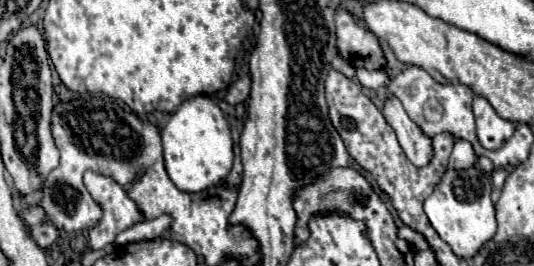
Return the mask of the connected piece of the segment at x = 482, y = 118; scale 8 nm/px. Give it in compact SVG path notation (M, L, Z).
M474 96L472 102L476 126L478 126L478 140L486 150L498 150L512 138L518 124L504 120L496 114L496 110L490 106L490 102L482 96Z

